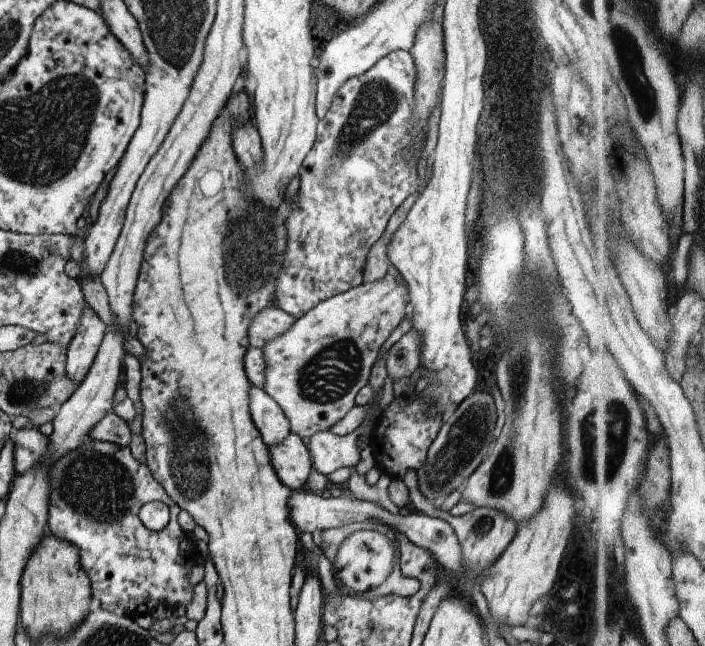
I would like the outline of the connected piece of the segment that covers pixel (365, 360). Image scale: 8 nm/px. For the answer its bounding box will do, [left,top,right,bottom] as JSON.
[261,274,410,439]

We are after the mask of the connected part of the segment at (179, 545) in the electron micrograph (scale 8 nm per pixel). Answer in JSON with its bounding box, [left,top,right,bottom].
[48,439,194,617]

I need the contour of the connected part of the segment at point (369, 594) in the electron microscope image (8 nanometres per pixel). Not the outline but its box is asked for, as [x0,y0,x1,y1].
[356,533,421,598]

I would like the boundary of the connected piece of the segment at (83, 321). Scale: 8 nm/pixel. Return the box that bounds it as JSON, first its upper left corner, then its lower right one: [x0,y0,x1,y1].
[66,304,106,385]

